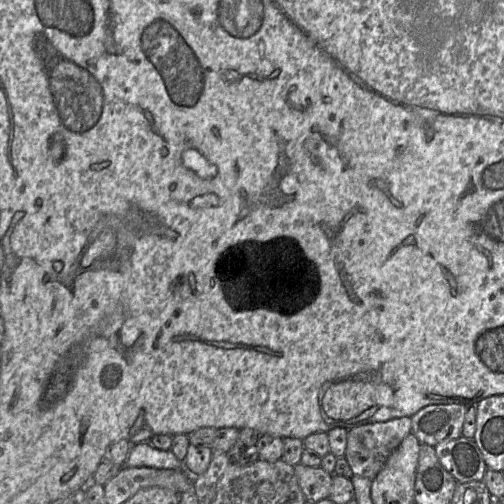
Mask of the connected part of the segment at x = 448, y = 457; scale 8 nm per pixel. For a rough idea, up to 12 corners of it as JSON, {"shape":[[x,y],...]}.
{"shape":[[474,439],[434,446],[457,482],[483,480],[487,466]]}

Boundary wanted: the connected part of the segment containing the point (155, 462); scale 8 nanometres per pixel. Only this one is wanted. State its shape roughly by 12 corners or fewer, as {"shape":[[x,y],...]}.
{"shape":[[131,445],[126,467],[183,469],[171,449]]}

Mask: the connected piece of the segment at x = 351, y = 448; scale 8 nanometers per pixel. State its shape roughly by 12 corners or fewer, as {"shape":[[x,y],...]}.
{"shape":[[411,417],[357,425],[344,457],[375,478],[411,432]]}

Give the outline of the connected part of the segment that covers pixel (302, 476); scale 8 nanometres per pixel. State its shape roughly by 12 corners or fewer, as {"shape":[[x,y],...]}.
{"shape":[[294,466],[307,501],[329,498],[332,476],[319,467]]}

